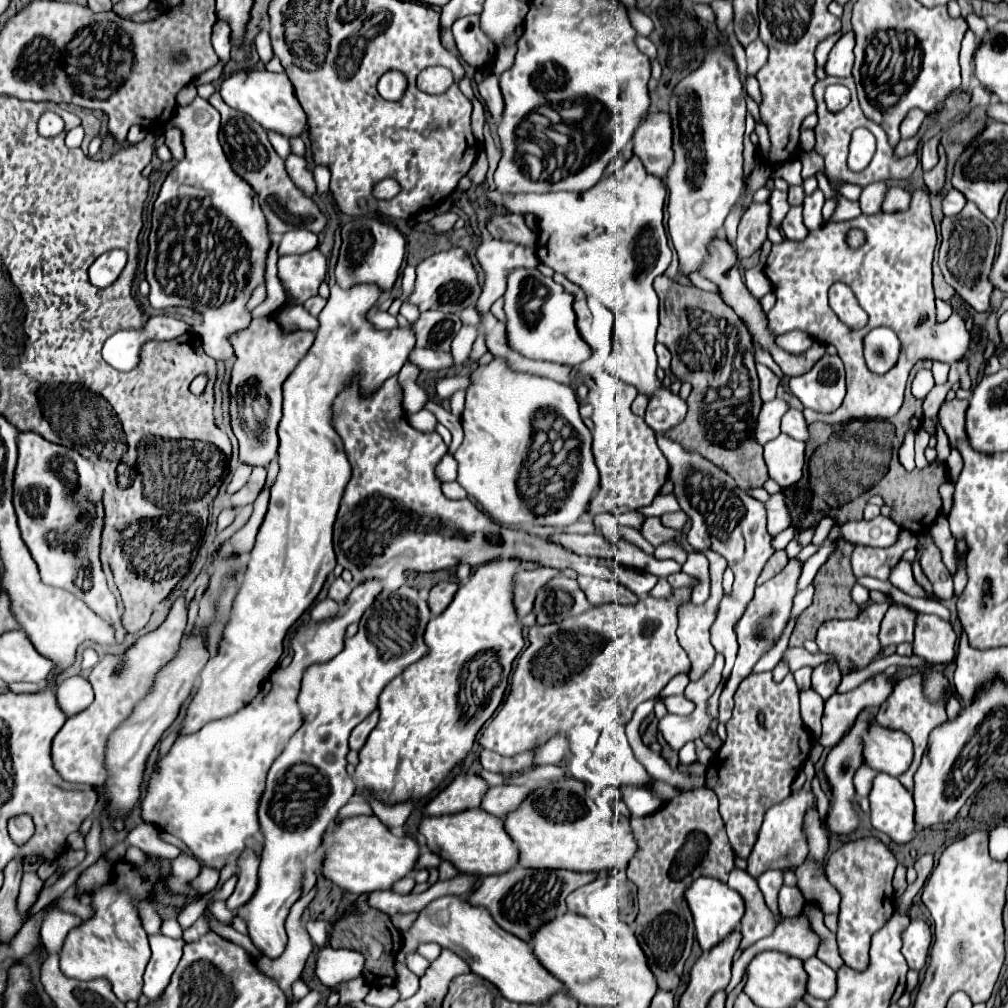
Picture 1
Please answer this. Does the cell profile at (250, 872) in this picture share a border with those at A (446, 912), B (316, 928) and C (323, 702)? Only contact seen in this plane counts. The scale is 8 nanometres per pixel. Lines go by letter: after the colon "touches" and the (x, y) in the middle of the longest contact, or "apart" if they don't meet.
A: apart
B: apart
C: touches (256, 886)

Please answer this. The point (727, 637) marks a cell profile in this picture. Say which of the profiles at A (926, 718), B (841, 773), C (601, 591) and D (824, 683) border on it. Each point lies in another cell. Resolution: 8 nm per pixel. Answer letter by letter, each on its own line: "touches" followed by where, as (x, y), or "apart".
A: apart
B: apart
C: apart
D: apart

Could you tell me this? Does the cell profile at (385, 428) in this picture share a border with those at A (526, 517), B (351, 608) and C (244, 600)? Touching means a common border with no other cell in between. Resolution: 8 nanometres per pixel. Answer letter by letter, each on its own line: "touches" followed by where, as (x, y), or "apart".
A: touches (486, 513)
B: touches (368, 580)
C: touches (350, 471)

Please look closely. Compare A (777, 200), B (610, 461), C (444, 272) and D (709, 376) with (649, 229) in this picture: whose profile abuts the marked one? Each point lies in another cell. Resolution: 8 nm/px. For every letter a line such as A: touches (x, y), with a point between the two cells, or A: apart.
A: apart
B: touches (647, 424)
C: apart
D: touches (658, 305)

